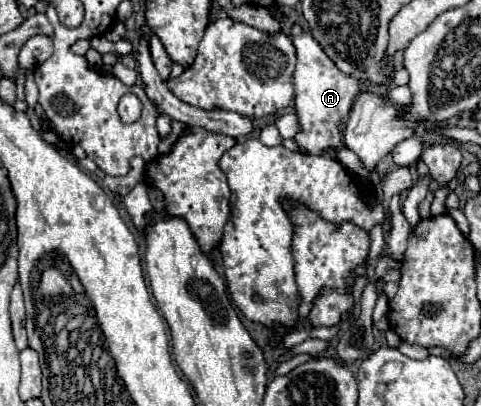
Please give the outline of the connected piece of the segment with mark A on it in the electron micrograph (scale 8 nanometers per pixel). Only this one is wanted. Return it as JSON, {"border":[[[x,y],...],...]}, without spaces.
{"border":[[[293,26],[291,32],[293,44],[297,48],[297,66],[295,66],[295,114],[299,116],[299,136],[295,136],[295,142],[303,154],[315,154],[315,156],[327,156],[335,158],[337,150],[343,146],[341,142],[341,122],[347,120],[351,106],[359,94],[359,80],[353,76],[347,76],[345,72],[339,72],[331,58],[319,48],[317,40],[303,32],[301,26]]]}

